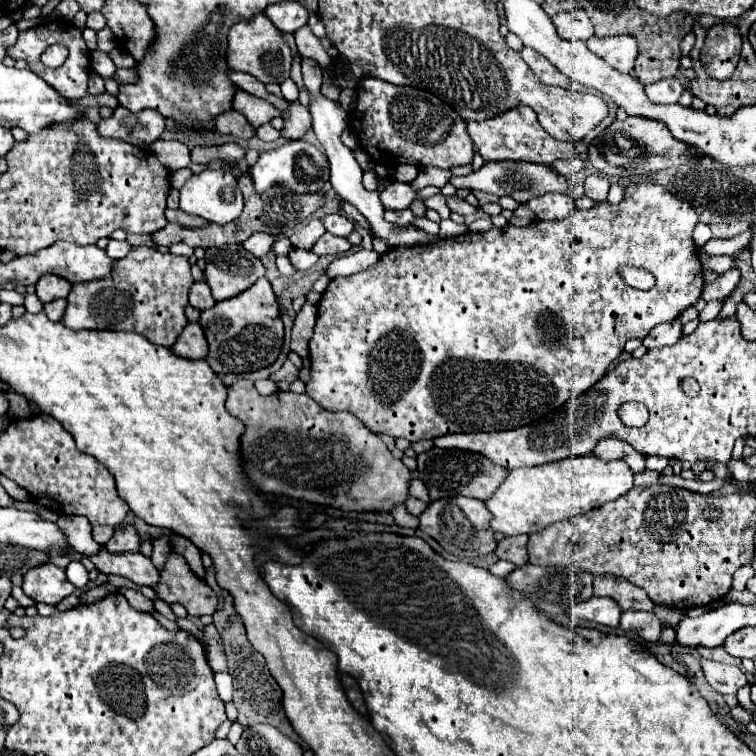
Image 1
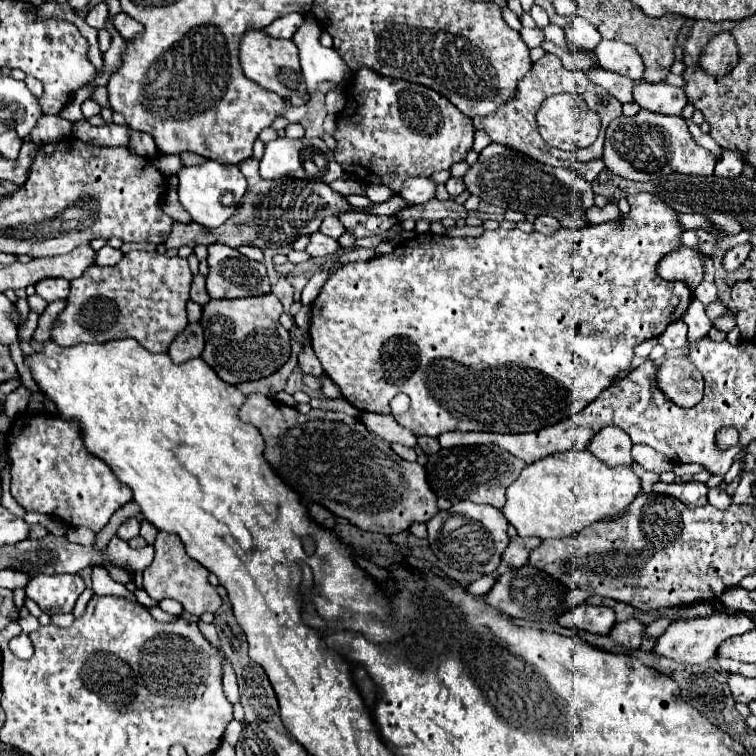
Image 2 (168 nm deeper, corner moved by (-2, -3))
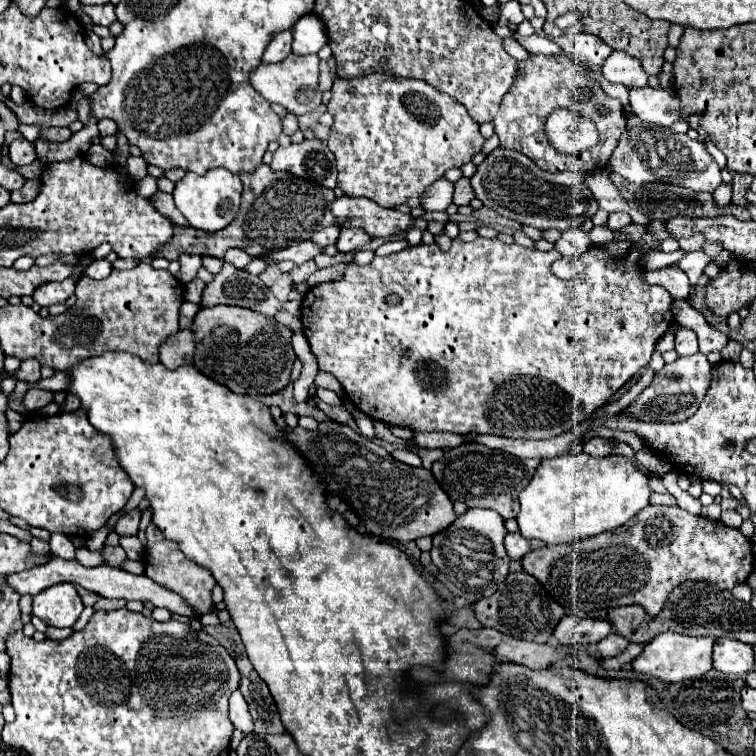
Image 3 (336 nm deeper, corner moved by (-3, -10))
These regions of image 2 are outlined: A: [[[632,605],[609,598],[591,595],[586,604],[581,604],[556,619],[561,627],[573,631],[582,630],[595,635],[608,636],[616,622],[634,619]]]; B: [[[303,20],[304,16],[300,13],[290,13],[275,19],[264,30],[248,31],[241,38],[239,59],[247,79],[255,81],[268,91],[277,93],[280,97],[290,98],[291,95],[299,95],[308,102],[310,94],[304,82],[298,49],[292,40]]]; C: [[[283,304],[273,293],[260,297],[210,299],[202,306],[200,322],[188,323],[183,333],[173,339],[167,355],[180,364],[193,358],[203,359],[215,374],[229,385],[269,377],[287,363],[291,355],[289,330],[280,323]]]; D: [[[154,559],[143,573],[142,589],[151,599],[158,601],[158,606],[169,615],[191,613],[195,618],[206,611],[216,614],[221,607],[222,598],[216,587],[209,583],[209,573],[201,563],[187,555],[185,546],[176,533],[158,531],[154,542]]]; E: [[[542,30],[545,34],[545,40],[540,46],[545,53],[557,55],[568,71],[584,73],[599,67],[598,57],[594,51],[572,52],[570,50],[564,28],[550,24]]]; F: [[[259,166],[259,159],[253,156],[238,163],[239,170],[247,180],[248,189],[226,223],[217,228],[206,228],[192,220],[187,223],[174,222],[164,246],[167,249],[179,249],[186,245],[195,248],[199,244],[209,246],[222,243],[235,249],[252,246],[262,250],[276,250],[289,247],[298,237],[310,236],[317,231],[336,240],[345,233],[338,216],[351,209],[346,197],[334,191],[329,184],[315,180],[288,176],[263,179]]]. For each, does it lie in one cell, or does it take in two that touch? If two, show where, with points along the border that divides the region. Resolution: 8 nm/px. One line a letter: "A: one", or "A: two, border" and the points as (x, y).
A: two, border (586, 604), (593, 603), (595, 605), (609, 606), (614, 611), (616, 621)
B: two, border (265, 30), (267, 34), (274, 38), (291, 39)
C: two, border (200, 322), (204, 339), (200, 357)
D: two, border (158, 602), (165, 597), (174, 598), (184, 611)
E: two, border (545, 41), (551, 41), (555, 45), (569, 50)
F: two, border (337, 217), (328, 215), (320, 223), (319, 230)

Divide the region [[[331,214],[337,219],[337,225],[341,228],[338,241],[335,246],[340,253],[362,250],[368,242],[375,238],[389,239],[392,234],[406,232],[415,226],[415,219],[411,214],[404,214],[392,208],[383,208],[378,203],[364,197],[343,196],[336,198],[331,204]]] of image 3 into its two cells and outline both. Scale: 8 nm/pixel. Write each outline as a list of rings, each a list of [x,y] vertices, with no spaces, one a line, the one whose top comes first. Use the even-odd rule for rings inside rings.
[[[343,196],[331,204],[331,214],[342,228],[363,228],[375,238],[389,239],[392,234],[406,232],[415,226],[411,214],[404,214],[392,208],[383,208],[364,197]]]
[[[342,228],[335,246],[340,253],[349,253],[362,250],[372,239],[372,235],[363,228]]]

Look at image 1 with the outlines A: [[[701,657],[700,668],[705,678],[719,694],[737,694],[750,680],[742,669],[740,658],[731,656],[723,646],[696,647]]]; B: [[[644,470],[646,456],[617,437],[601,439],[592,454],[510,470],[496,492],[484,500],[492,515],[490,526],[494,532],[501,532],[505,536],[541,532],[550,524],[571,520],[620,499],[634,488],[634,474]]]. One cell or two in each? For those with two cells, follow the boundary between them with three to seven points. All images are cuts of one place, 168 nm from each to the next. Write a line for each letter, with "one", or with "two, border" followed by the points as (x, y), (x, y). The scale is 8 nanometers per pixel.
A: two, border (701, 658), (721, 661), (739, 667)
B: two, border (592, 454), (594, 453), (600, 459), (606, 461), (624, 461), (634, 473)

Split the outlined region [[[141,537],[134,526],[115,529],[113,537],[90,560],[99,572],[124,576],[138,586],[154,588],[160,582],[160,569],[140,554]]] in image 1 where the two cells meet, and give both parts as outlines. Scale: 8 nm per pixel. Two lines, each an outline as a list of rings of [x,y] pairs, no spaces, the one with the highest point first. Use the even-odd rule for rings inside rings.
[[[125,525],[124,528],[115,529],[113,537],[104,544],[104,548],[110,554],[140,553],[142,540],[134,526]]]
[[[102,547],[90,560],[100,573],[124,576],[140,587],[154,588],[160,582],[160,569],[140,553],[110,554]]]

